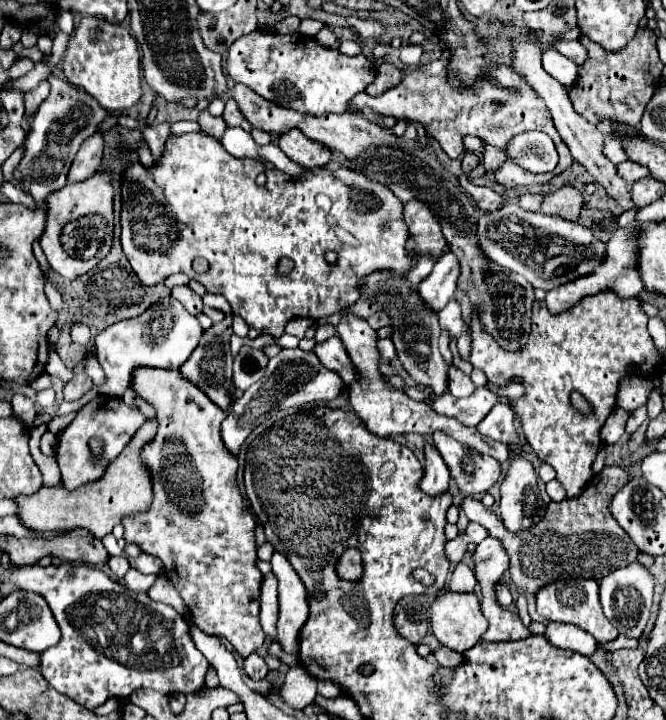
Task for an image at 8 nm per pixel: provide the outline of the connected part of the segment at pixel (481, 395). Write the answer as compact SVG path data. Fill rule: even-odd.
M480 386L474 390L474 394L470 394L468 398L462 398L462 400L454 398L448 392L444 392L440 396L432 396L430 408L438 414L456 418L464 426L476 426L486 416L486 412L490 412L490 408L496 402L498 402L498 394L488 390L488 386Z

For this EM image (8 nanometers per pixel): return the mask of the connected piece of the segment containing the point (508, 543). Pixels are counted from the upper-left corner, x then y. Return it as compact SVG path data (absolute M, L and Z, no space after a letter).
M604 466L604 470L592 478L580 496L550 502L544 518L530 526L530 530L522 530L522 534L510 534L510 530L502 526L502 520L492 510L484 508L482 502L470 496L462 500L460 508L472 522L482 524L492 538L502 542L510 558L508 572L512 582L524 592L536 594L540 588L566 578L592 578L598 582L606 574L636 560L638 548L616 524L616 518L608 510L614 494L624 486L624 482L630 482L630 478L632 476L622 466Z

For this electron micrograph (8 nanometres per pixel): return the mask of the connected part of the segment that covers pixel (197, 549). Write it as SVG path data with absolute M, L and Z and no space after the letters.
M148 366L138 368L134 370L132 390L138 398L146 400L156 410L158 434L142 450L142 462L146 468L150 468L154 478L154 502L148 512L122 520L124 540L138 544L146 554L158 556L164 562L164 574L172 580L174 588L186 602L196 626L208 634L224 636L234 646L234 650L246 658L266 640L266 634L258 622L262 574L254 566L256 520L252 514L248 514L236 484L238 462L226 450L220 438L220 422L226 418L226 412L214 406L210 398L198 390L198 386L186 382L180 370L158 370Z

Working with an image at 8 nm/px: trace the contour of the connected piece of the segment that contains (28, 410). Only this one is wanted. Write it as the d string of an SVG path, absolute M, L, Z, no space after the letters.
M16 394L14 396L14 412L12 412L16 418L20 418L20 422L30 428L34 424L34 418L36 418L36 408L34 408L34 402L28 400L26 396L22 394Z

